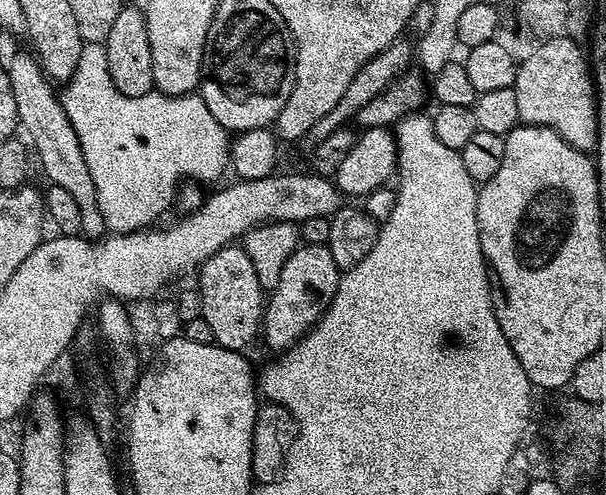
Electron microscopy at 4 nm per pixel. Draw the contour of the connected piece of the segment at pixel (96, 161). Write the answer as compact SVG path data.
M87 41L83 45L80 64L70 81L61 87L60 97L64 112L68 112L68 120L72 120L72 128L76 128L92 184L96 184L96 200L107 231L130 234L134 230L153 227L157 223L154 221L176 202L181 178L199 183L214 182L225 172L226 161L229 158L231 161L231 135L212 116L201 93L168 95L151 92L139 98L124 96L116 84L112 84L112 76L108 76L108 56L101 41Z

